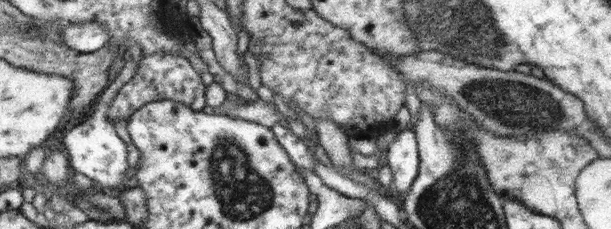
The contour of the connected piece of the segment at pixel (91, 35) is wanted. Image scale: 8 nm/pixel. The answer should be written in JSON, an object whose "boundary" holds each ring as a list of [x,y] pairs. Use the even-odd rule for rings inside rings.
{"boundary":[[[97,21],[63,26],[58,32],[67,46],[80,53],[92,53],[109,46],[109,33]]]}

